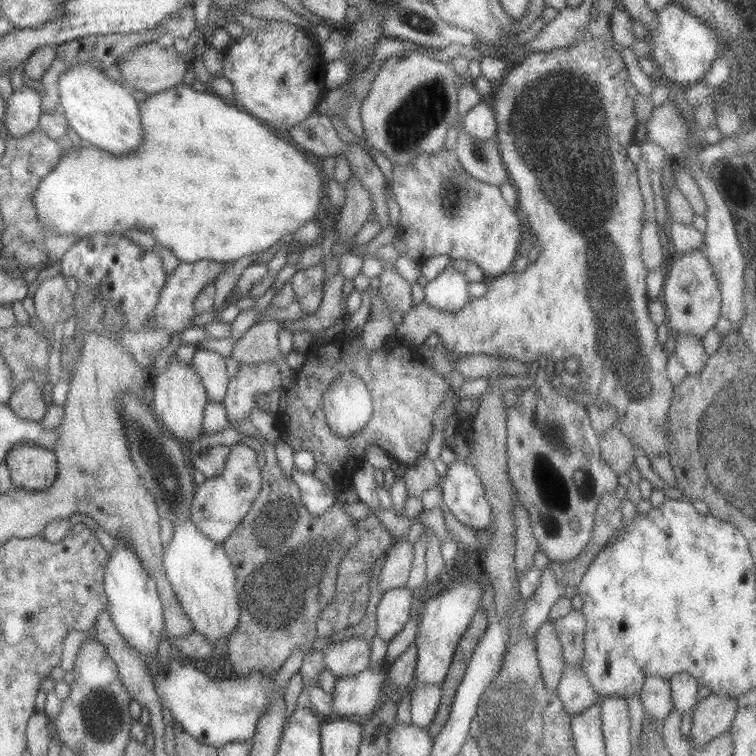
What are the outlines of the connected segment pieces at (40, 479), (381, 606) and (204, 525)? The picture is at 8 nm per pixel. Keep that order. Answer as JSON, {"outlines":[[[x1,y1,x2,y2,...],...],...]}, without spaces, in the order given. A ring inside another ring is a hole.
{"outlines":[[[23,444,11,447,7,451,4,465,7,467,13,487,26,491,42,491,51,486,57,474,57,462,54,454,41,447,31,444]],[[407,587,393,588,380,596,375,610,375,635,385,644,407,622,413,600,412,592]],[[239,442,229,447,223,470,196,485,191,499,191,522,199,532,220,545,229,533,242,521,260,490,260,470,255,460,255,452]]]}

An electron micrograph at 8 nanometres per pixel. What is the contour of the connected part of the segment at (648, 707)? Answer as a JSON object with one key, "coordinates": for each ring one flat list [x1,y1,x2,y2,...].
{"coordinates":[[656,676,645,677,638,696,645,718,661,722,671,712,672,700,668,680]]}

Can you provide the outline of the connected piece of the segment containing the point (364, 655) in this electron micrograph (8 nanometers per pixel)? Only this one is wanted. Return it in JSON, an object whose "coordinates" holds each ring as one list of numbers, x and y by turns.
{"coordinates":[[349,638,329,641,323,648,323,664,334,677,348,677,365,670,369,664,369,641]]}

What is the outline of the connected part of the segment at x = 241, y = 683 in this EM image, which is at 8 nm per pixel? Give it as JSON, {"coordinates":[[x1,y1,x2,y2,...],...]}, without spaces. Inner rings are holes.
{"coordinates":[[173,655,173,659,167,658,165,666,161,666,161,673,157,671,155,657,151,657,151,661,149,661,146,668,151,680,153,680,160,706,165,706,171,712,176,729,189,734,191,738,194,738,200,744,211,746,215,749,231,742,246,742,249,737,253,736,259,715,267,711,267,707,275,701,275,697,283,699,283,693,285,692,285,688,279,688,273,684,271,674,255,672,245,676,245,678,231,676,231,678,209,679,193,663,185,661,176,655]]}

